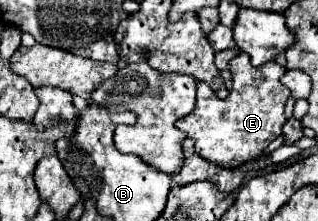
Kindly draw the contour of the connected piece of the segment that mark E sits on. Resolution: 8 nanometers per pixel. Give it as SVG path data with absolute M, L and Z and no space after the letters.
M239 53L235 59L231 59L229 71L233 75L233 87L231 87L227 99L223 99L223 101L217 99L217 95L213 95L213 91L207 83L197 83L197 105L195 105L195 109L187 117L179 119L175 125L187 137L195 139L197 153L203 159L207 159L219 167L225 167L225 169L237 169L243 163L259 159L263 155L263 151L267 149L267 145L281 135L281 127L287 121L283 115L283 107L285 107L285 101L289 97L289 89L281 85L281 77L283 77L285 69L281 65L277 65L275 61L269 61L263 67L251 67L249 55Z

